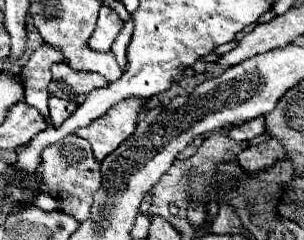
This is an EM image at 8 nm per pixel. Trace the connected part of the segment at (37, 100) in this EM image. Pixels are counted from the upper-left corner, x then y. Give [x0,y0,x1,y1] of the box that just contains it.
[21,43,65,125]

